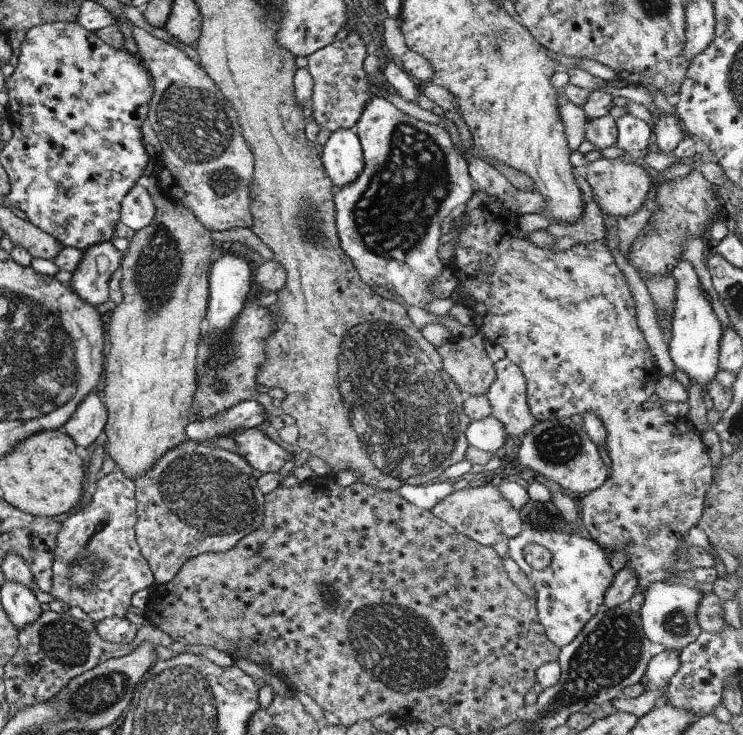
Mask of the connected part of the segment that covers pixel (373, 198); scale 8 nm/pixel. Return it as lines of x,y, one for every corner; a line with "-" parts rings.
375,96
366,104
366,108
364,108
364,112
362,112
360,120
356,122
354,129
360,139
364,168
360,176
358,176
358,180
354,180
352,184
346,184
346,186
343,186
339,191
334,191
335,225
341,247
349,256
349,259
352,260
358,274
360,274
360,278
362,278
368,286
388,288
388,290
392,290
398,298
402,298
404,304
408,304
408,306
417,306
418,309
426,308
435,298
434,294
432,294
432,286
436,284
438,276
442,274
442,271
447,266
442,264
442,260
440,260
440,256
438,256
440,238
443,238
442,222
444,222
444,218
446,218
456,206
466,204
466,202
470,200
472,194
477,190
474,181
468,173
468,163
465,161
464,157
462,157
462,154
454,148
450,134
446,129
442,128
442,126
436,126
436,124
431,124
405,114
394,106
394,104
382,97

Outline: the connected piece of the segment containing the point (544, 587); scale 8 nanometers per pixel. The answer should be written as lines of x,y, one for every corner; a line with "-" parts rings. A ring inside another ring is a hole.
524,527
518,536
508,540
507,545
509,557
524,571
536,590
537,612
546,636
557,647
569,645
604,604
604,594
616,578
616,573
610,564
611,554
589,538
585,532
556,532
530,527
-
528,545
543,546
552,554
552,560
546,568
536,570
526,562
523,550

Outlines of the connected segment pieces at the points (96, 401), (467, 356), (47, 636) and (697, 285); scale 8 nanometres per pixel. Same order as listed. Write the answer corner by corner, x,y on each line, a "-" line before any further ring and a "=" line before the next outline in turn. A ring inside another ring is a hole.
96,392
88,394
82,404
76,409
72,418
64,424
65,431
75,444
91,448
101,439
107,423
108,411
106,405
=
478,332
471,338
450,338
437,349
445,372
465,397
486,395
496,380
495,364
484,350
486,340
=
44,611
36,622
22,628
22,632
19,632
18,650
8,664
3,666
2,680
5,686
6,702
16,705
18,711
26,706
42,704
60,692
72,678
92,670
106,660
130,654
136,646
140,646
146,640
163,647
168,647
176,642
159,627
148,622
138,629
136,638
130,644
126,642
125,646
122,646
102,640
96,632
96,625
89,619
75,618
69,611
64,613
=
680,261
672,269
672,277
676,280
675,304
673,307
672,338
668,350
672,362
678,370
686,372
692,382
706,388
720,370
720,342
722,342
722,326
706,298
706,290
694,269
692,262

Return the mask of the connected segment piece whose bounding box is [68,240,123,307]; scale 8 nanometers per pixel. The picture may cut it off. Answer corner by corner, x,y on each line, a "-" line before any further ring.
112,240
91,246
83,252
68,286
83,301
97,307
109,300
108,282
121,266
123,253
114,247

